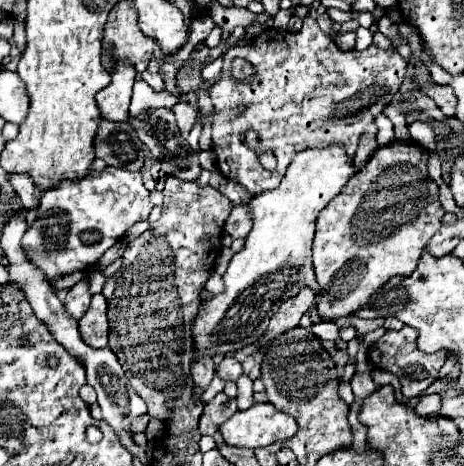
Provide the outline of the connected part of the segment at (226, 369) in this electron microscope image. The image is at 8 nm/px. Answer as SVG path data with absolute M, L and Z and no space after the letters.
M226 356L218 366L218 374L222 380L238 380L242 374L242 364L234 356Z

